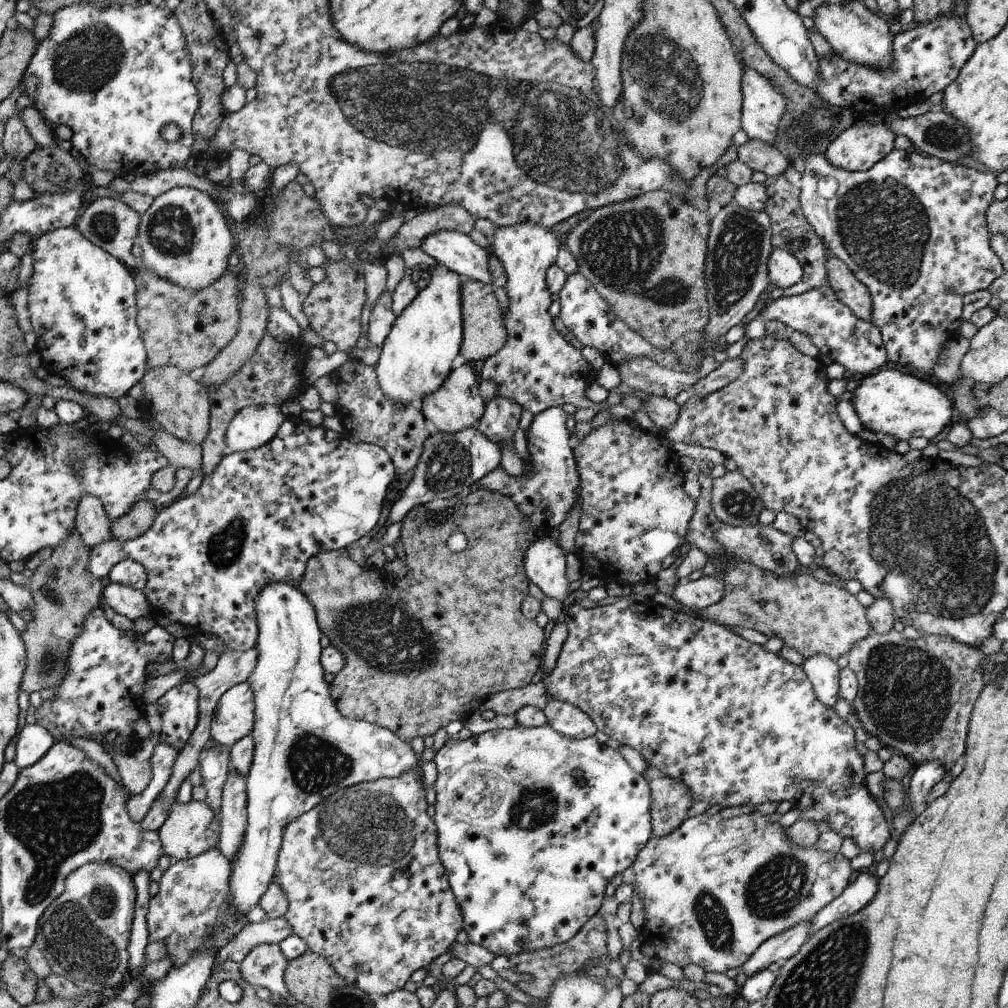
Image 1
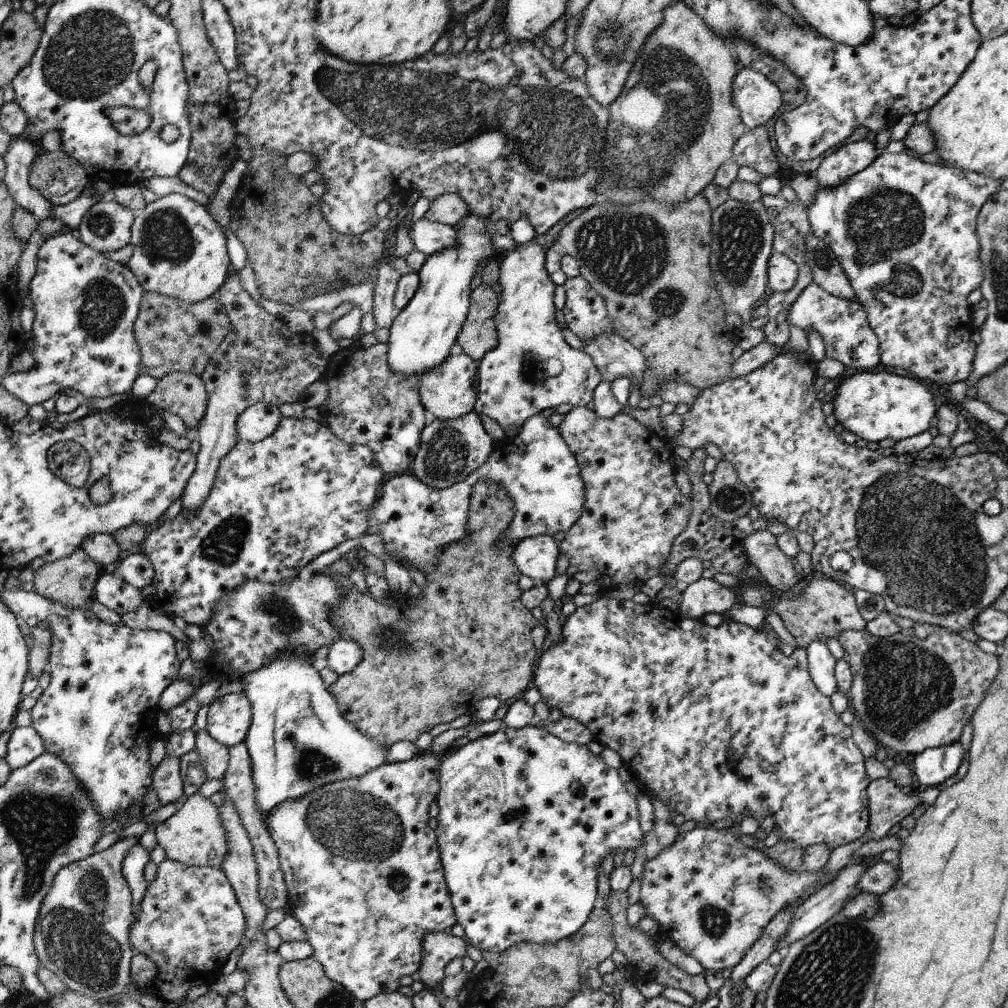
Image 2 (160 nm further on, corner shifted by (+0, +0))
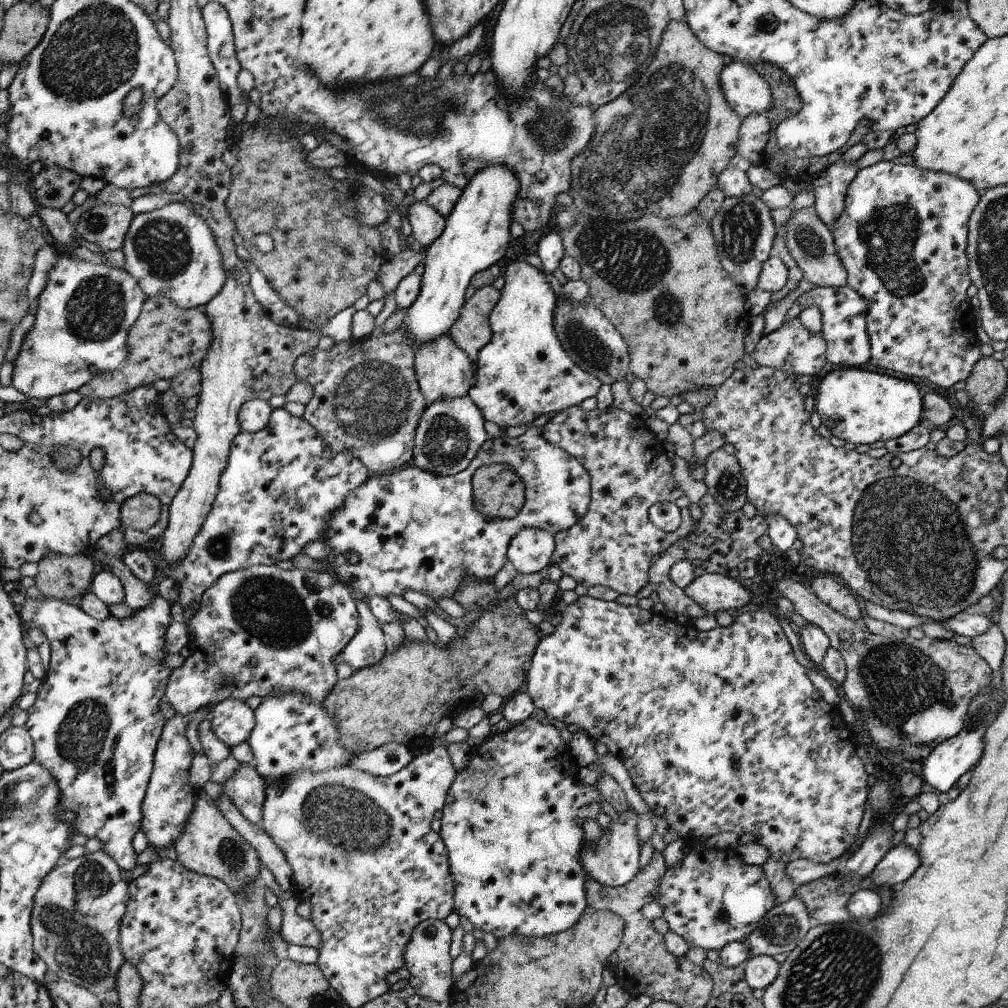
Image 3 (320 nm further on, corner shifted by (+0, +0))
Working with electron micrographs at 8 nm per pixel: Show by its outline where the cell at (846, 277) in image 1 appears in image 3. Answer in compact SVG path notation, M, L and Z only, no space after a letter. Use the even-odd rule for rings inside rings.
M814 205L791 212L785 226L785 245L806 281L816 287L840 288L847 285L847 270L837 253L831 230L820 220Z

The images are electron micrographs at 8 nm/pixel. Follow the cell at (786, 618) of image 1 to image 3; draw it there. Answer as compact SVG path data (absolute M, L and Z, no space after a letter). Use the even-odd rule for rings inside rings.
M834 575L818 576L811 584L815 595L836 612L852 620L861 617L862 610L854 597L855 594L845 584L838 582Z

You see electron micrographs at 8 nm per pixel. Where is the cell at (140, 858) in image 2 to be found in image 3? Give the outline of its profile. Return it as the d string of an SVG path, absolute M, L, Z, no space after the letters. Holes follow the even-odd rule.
M156 595L145 609L135 611L133 615L130 615L130 618L119 619L110 614L106 620L100 621L99 619L92 618L92 615L85 612L83 607L68 604L68 602L60 599L46 598L39 602L27 597L26 602L21 605L24 622L28 623L26 629L40 628L50 642L51 648L49 668L42 678L42 688L37 693L33 706L27 710L29 717L24 724L34 739L34 761L40 763L40 766L47 768L58 783L60 794L62 795L59 798L59 810L62 813L65 811L76 813L76 820L71 824L76 834L82 834L86 838L102 841L102 850L111 855L119 863L119 867L124 870L135 868L138 854L134 850L132 839L142 828L142 806L144 797L147 794L146 786L149 785L148 780L151 780L150 774L154 772L152 770L152 762L155 762L154 750L158 750L156 742L158 742L160 734L163 734L162 726L166 726L165 716L158 708L158 704L160 704L160 700L164 696L164 688L167 688L167 682L170 680L172 672L171 669L163 664L163 658L166 654L166 651L164 651L164 637L169 624L173 621L170 613L171 606L172 604L163 597Z

